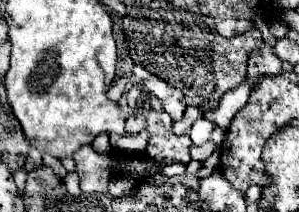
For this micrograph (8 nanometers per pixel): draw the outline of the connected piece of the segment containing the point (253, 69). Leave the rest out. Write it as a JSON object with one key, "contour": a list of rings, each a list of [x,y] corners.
{"contour":[[[262,42],[258,50],[254,50],[248,58],[248,76],[252,78],[252,82],[256,82],[260,76],[280,72],[282,72],[282,60],[278,60],[274,48],[268,42]]]}

